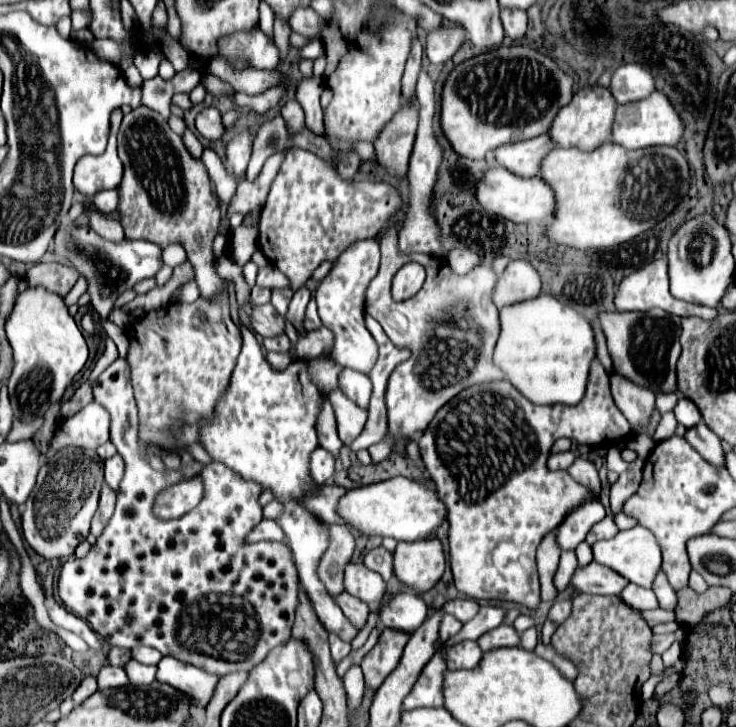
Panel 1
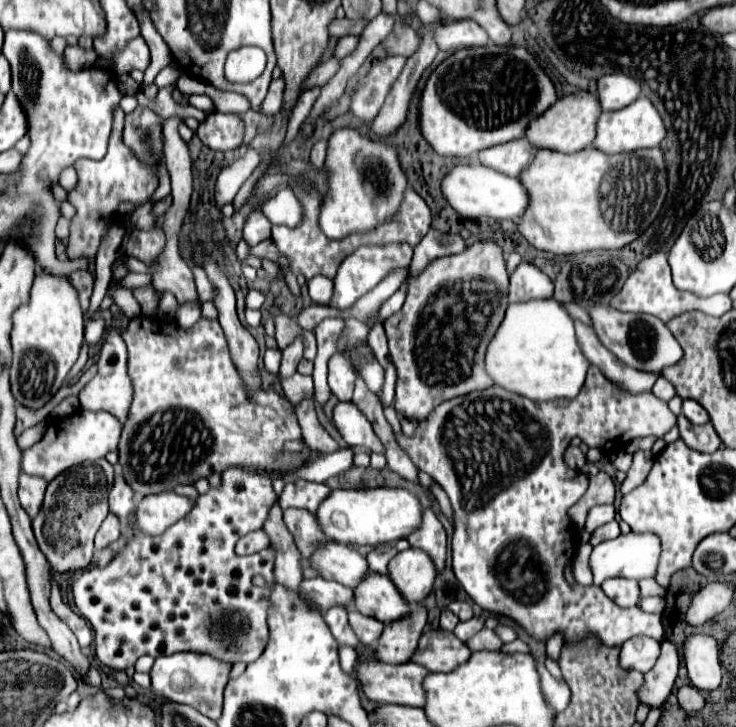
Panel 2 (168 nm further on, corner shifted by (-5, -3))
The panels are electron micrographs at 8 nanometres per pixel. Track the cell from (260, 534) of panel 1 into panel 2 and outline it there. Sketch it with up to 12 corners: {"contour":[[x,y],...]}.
{"contour":[[251,531],[237,541],[237,555],[251,555],[267,547],[265,533]]}

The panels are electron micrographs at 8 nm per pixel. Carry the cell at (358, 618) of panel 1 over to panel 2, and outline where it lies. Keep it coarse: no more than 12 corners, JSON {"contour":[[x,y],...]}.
{"contour":[[323,577],[301,581],[301,593],[323,611],[353,607],[353,591]]}

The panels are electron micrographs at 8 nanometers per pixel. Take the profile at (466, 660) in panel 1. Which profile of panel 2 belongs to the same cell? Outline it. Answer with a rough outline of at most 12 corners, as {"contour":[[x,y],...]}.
{"contour":[[431,629],[411,661],[449,673],[469,647],[451,631]]}

